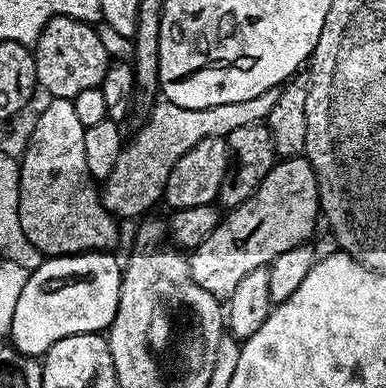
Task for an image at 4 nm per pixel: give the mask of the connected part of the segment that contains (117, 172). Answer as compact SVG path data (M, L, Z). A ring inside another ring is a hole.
M274 89L250 100L238 100L238 104L214 104L214 108L178 108L173 102L157 101L147 113L148 123L137 132L136 139L133 142L131 139L120 151L114 172L110 172L103 183L104 207L120 220L144 216L139 214L146 213L156 201L163 199L166 180L174 164L178 164L194 144L207 138L227 139L228 134L238 128L261 125L279 99L280 90Z

